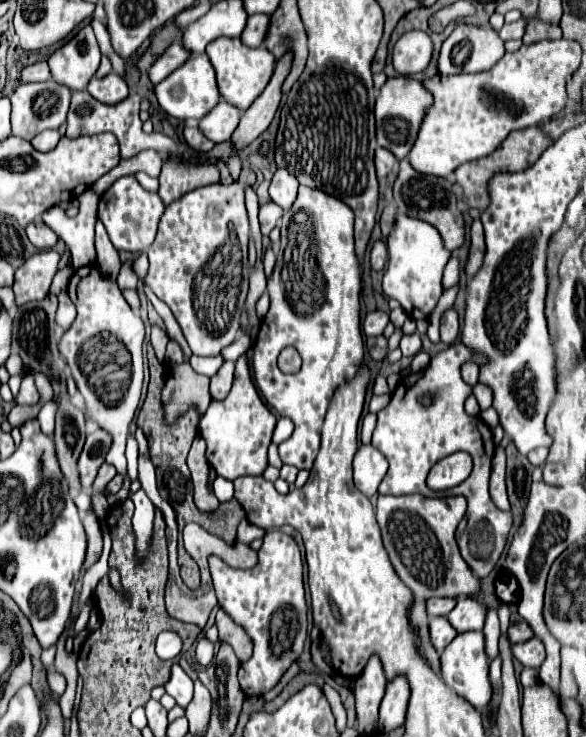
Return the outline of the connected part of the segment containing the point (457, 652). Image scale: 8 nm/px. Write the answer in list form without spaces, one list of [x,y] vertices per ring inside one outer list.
[[[466,631],[456,635],[456,639],[442,653],[442,679],[444,683],[456,691],[460,697],[470,701],[474,709],[482,711],[492,697],[492,687],[488,679],[488,657],[484,651],[484,633],[482,631]]]

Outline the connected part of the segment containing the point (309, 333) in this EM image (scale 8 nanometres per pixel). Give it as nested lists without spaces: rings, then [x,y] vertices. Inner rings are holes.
[[[300,187],[298,199],[292,209],[284,213],[280,223],[282,245],[278,251],[276,267],[268,277],[270,311],[262,321],[260,335],[252,347],[252,371],[256,387],[280,417],[288,417],[294,423],[294,433],[278,445],[280,459],[296,469],[312,469],[314,457],[320,447],[320,431],[324,423],[326,409],[332,401],[334,389],[346,379],[348,369],[356,367],[364,357],[362,325],[360,325],[360,263],[354,253],[354,213],[352,209],[336,197],[324,191]],[[284,347],[296,347],[302,357],[302,369],[294,375],[286,375],[278,369],[276,359]]]

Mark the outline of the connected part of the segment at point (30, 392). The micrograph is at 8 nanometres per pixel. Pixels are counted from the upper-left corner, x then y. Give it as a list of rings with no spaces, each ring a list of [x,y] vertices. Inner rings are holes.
[[[34,373],[24,375],[24,381],[20,385],[20,393],[16,395],[14,401],[18,405],[36,405],[36,403],[40,403],[40,393],[38,393],[36,383],[34,383]]]

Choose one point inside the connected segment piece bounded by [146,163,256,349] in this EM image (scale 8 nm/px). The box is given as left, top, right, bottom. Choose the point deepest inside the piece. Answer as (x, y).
(192, 229)

